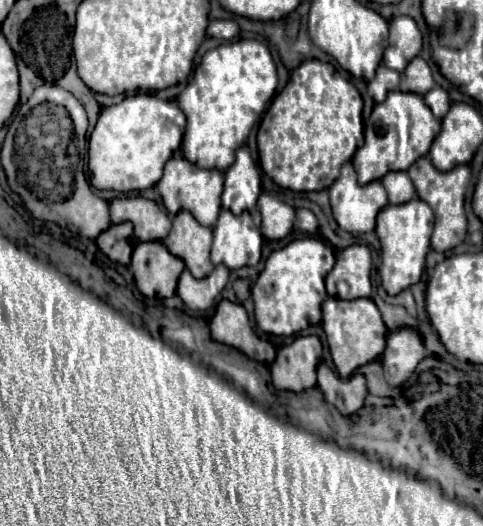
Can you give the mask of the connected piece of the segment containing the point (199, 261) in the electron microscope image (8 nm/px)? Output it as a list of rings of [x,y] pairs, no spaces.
[[[180,210],[172,222],[170,234],[164,238],[164,246],[180,256],[186,268],[196,278],[208,276],[214,264],[210,260],[212,246],[212,228],[202,226],[188,210]]]

